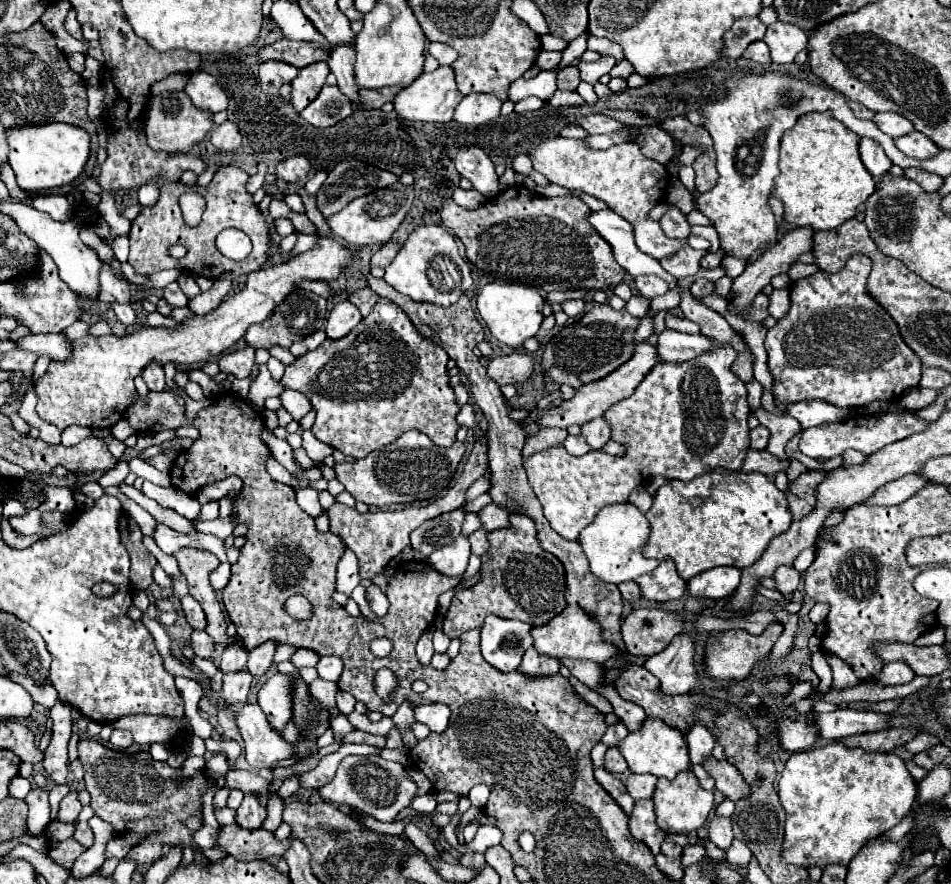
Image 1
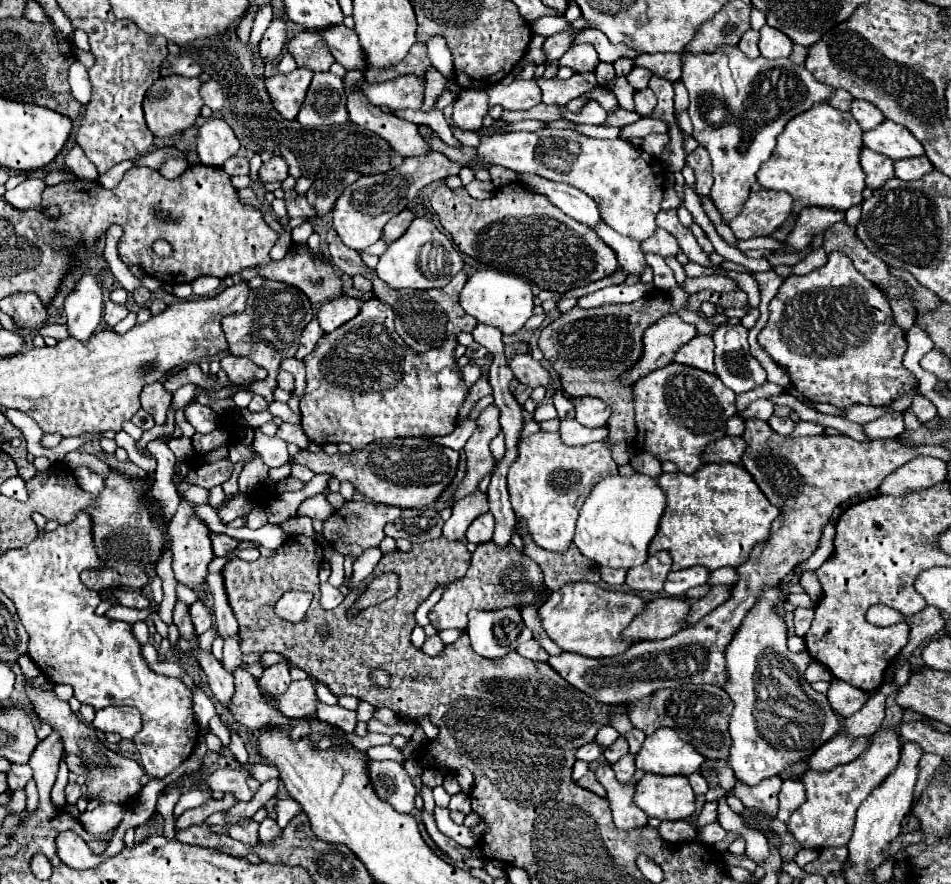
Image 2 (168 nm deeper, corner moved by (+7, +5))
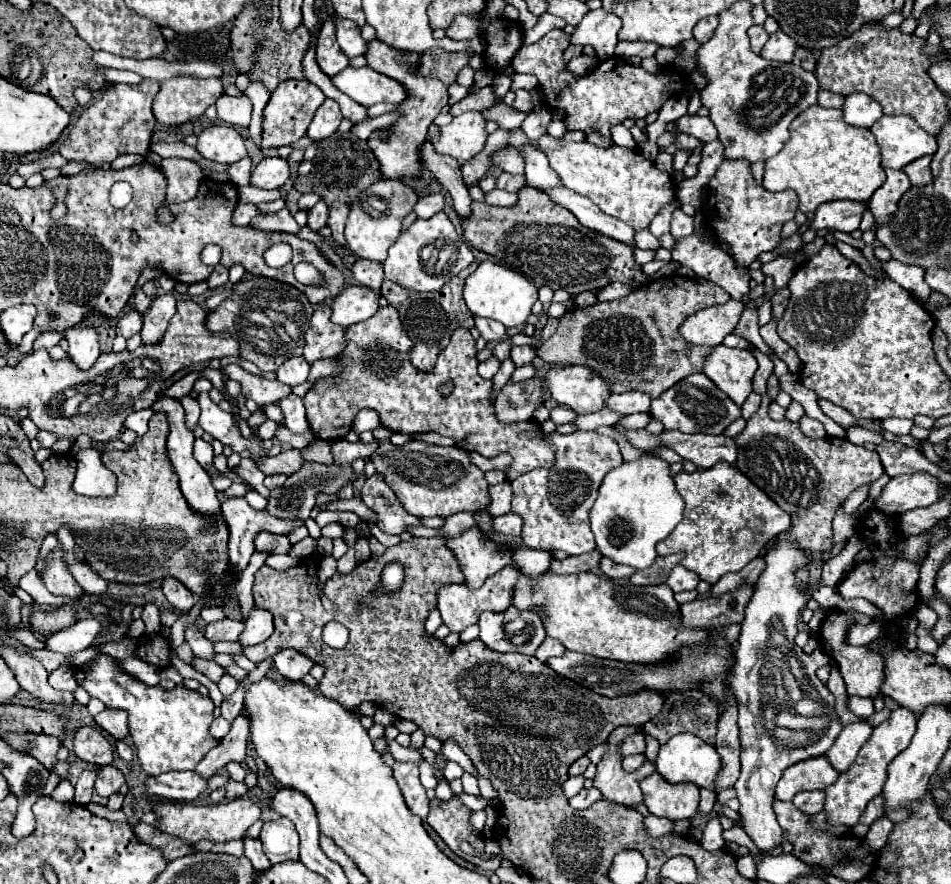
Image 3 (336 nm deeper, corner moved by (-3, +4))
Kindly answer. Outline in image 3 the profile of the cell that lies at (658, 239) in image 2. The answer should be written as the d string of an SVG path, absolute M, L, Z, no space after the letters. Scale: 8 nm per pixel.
M674 199L674 201L670 201L670 205L666 205L666 209L662 209L662 213L658 213L658 217L654 217L654 221L650 223L652 235L660 237L662 233L668 233L668 231L670 231L672 213L674 213L674 209L678 209L678 207L680 207L680 201Z

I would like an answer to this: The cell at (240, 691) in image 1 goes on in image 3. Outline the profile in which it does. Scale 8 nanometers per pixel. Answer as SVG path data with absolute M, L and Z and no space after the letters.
M254 607L244 621L246 629L240 635L240 645L242 647L252 647L252 645L258 645L258 643L266 641L274 631L274 621L272 619L274 617L272 617L270 611L266 611L262 607Z

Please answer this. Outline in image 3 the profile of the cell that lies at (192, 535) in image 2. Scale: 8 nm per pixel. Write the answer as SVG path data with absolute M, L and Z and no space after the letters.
M162 397L158 399L154 405L152 405L154 411L162 411L168 415L168 421L170 421L170 435L168 435L168 457L180 477L180 489L186 497L186 501L190 503L190 507L206 517L212 517L212 515L220 515L220 501L216 497L216 489L212 487L210 483L210 475L206 469L200 467L200 463L194 459L192 455L192 445L194 445L194 435L192 431L186 427L184 423L184 409L180 405L180 401L176 399L170 399L170 397Z

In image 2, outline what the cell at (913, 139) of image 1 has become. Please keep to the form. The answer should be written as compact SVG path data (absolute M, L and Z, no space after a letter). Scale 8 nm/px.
M884 120L874 130L864 132L862 138L864 138L864 146L892 160L914 158L924 154L922 144L912 136L912 132L908 132L902 124L896 124L892 120Z

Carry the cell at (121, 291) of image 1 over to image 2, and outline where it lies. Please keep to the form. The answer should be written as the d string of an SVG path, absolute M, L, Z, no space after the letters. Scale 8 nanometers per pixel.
M108 302L104 306L104 322L108 326L116 326L122 318L126 318L128 314L128 308L124 304L118 304L118 302Z

